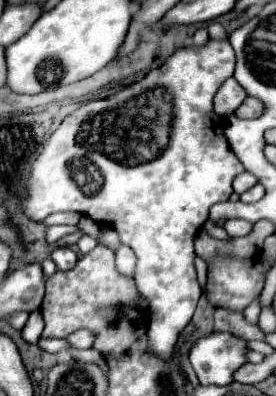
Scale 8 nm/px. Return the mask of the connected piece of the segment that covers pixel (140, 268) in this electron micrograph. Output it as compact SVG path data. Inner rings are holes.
M210 38L204 46L190 46L190 48L176 50L172 56L166 58L166 62L160 68L150 70L140 82L134 82L134 84L126 86L124 90L112 94L110 98L92 100L92 102L82 104L80 108L76 108L74 112L70 112L64 118L62 126L50 136L50 140L46 144L46 150L32 162L30 178L28 178L28 184L26 184L26 200L22 202L22 212L26 216L30 216L32 220L44 220L46 216L50 216L54 212L78 212L78 214L86 214L88 218L92 218L96 222L112 226L120 234L120 242L126 244L126 246L130 246L134 250L134 254L138 258L136 270L134 270L134 282L136 282L138 292L150 304L150 330L148 330L150 346L152 346L152 352L156 356L160 356L162 360L166 360L166 362L172 362L172 350L174 350L174 344L178 340L178 334L192 320L192 314L196 310L196 302L202 296L200 284L196 280L196 270L194 270L194 238L196 238L196 232L208 220L210 206L216 204L216 202L226 202L230 198L230 194L232 194L232 180L234 180L234 176L240 174L240 172L244 172L242 162L230 150L228 138L224 134L228 120L224 116L218 116L214 112L214 108L212 108L214 94L224 84L224 80L228 80L234 74L234 62L236 62L236 58L234 58L234 50L230 46L230 40L228 38L224 38L224 40L212 40ZM76 178L86 178L86 194L80 190Z

